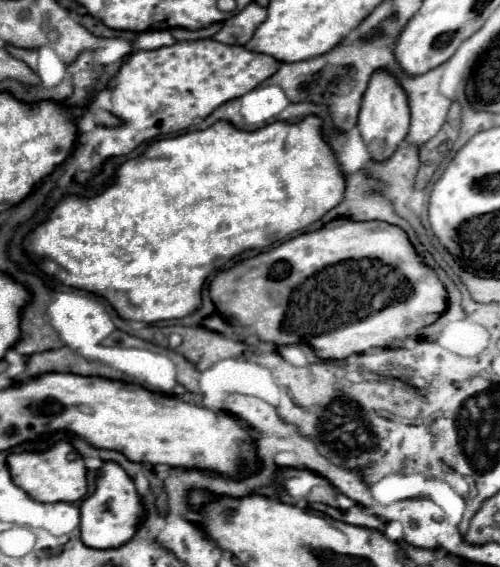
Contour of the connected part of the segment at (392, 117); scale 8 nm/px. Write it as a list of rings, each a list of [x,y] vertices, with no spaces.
[[[378,68],[368,84],[368,90],[364,92],[360,116],[358,116],[358,130],[364,140],[364,144],[370,148],[376,162],[386,160],[396,150],[398,142],[408,134],[410,124],[410,104],[406,104],[406,90],[400,86],[394,74],[390,74],[384,68]]]

